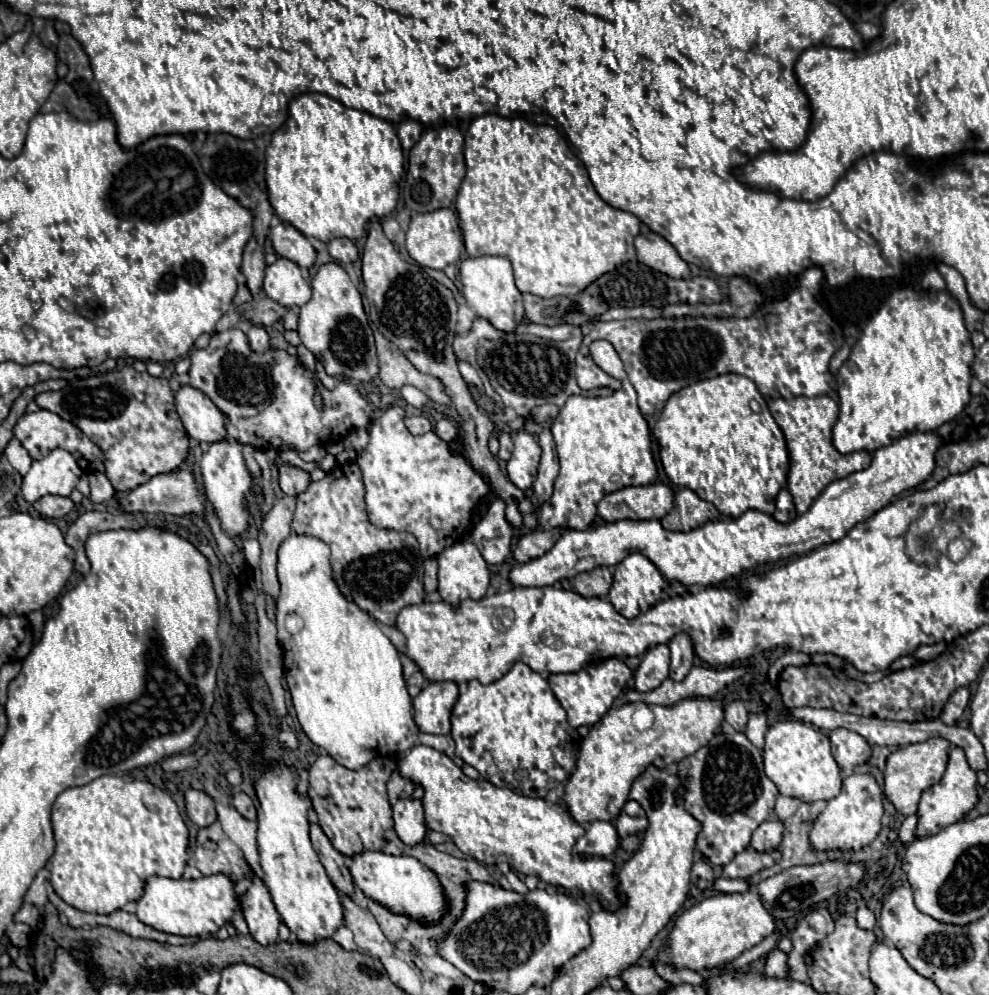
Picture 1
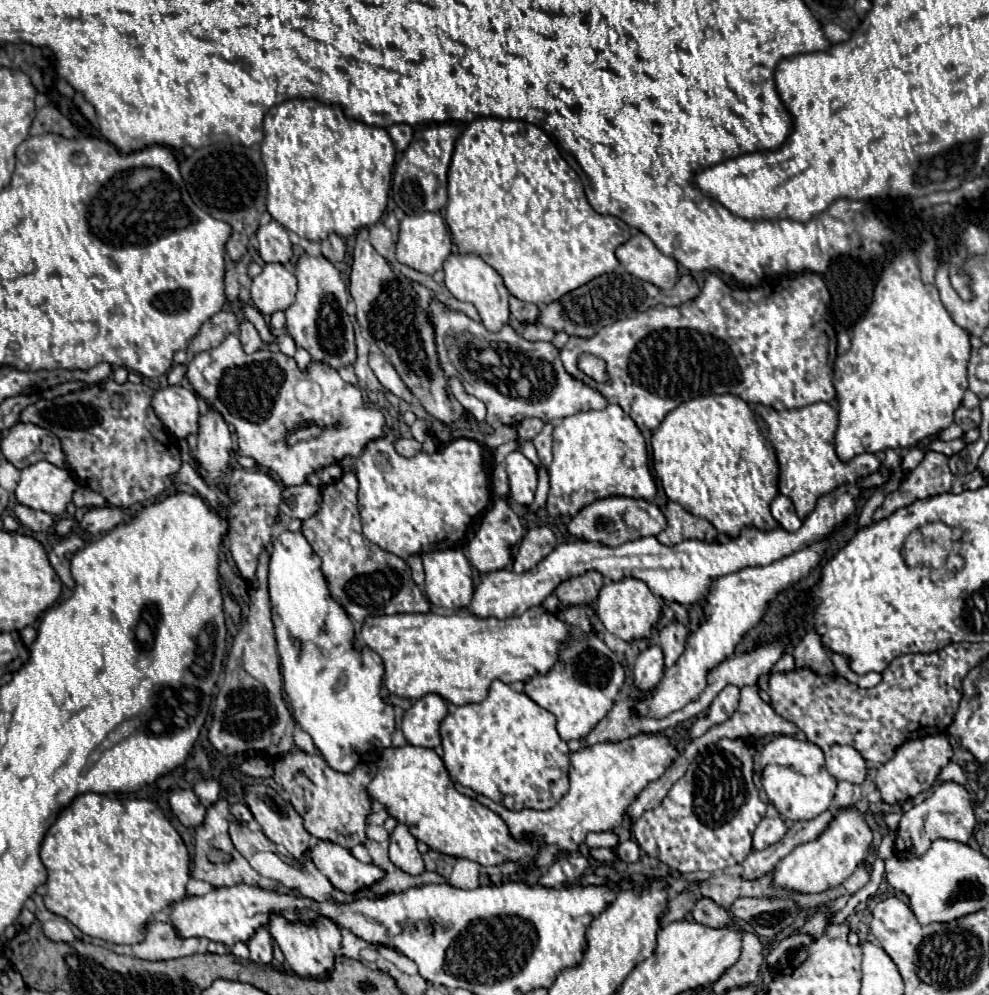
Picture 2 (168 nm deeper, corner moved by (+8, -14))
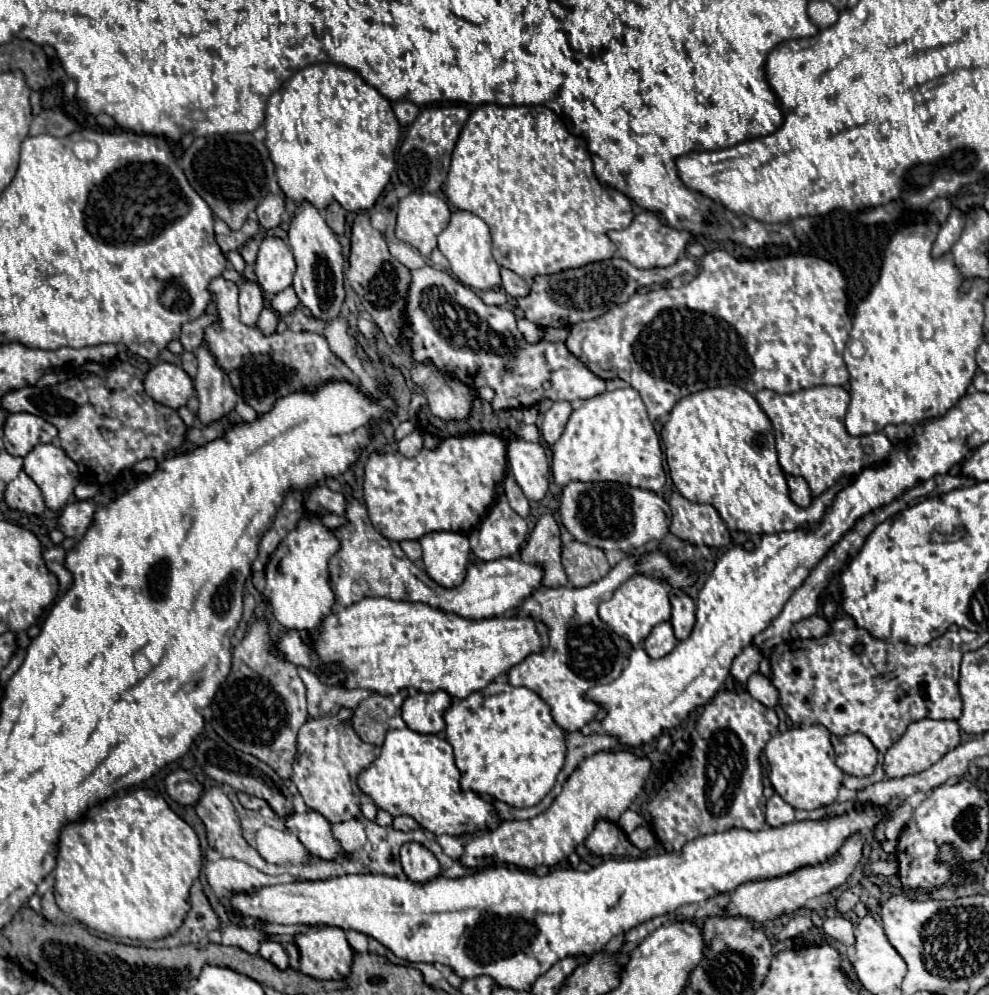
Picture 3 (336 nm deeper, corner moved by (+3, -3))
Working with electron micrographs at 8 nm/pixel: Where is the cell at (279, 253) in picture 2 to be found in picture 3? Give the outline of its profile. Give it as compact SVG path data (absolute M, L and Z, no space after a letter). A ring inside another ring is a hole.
M267 194L255 208L257 220L263 228L275 228L281 224L281 214L285 210L285 200L281 194Z

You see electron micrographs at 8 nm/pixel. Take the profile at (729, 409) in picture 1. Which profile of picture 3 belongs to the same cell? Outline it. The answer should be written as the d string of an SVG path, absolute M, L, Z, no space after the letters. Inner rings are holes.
M725 386L725 388L707 388L695 394L681 398L669 414L667 424L663 426L661 438L665 442L665 456L669 464L669 474L677 490L691 502L711 504L729 530L741 530L751 536L773 534L781 530L797 530L805 524L815 524L821 520L825 508L833 502L833 496L845 486L839 482L829 492L823 492L813 500L809 508L797 508L789 498L789 486L785 482L785 472L777 462L775 450L775 436L773 426L767 414L757 404L755 396L739 386Z

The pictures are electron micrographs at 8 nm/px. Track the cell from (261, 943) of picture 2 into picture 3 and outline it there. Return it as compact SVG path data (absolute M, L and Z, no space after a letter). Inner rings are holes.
M263 940L261 942L261 950L259 954L269 960L271 964L275 964L279 970L287 970L289 968L289 956L285 952L285 948L277 942L271 942L271 940Z

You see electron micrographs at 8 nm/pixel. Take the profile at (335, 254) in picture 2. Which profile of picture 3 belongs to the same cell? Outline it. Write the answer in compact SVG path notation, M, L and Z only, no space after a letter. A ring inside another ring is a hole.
M331 202L321 214L323 214L325 222L329 224L329 228L331 228L335 234L343 234L343 228L345 228L345 210L343 210L341 204Z

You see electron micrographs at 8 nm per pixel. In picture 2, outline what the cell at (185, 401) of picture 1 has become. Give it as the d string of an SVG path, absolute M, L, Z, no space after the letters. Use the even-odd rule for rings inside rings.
M180 385L158 389L152 397L152 407L168 433L172 433L176 439L186 439L198 433L198 399L190 389Z

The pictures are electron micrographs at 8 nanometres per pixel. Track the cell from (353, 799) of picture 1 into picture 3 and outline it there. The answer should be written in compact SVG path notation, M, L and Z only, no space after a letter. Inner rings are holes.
M341 708L333 716L319 716L307 720L299 730L297 760L293 764L293 784L299 788L305 804L325 816L329 822L345 822L359 818L361 790L357 786L357 774L363 772L377 756L375 744L363 742L351 726L351 708Z

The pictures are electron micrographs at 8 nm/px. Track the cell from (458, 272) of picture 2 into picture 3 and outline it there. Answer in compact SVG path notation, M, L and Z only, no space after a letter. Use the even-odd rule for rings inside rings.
M453 210L449 226L441 232L441 236L437 238L437 242L439 242L441 254L449 260L453 274L465 286L471 286L473 290L491 290L491 288L495 288L495 286L501 284L501 276L499 276L501 268L499 268L499 264L491 256L489 226L479 216L475 216L471 212Z

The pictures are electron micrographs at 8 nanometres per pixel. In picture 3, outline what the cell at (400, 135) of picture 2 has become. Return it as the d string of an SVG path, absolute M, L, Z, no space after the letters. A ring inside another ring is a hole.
M401 100L401 102L393 102L393 110L395 110L395 116L397 116L399 124L401 126L409 126L417 118L419 106L409 102L409 100Z

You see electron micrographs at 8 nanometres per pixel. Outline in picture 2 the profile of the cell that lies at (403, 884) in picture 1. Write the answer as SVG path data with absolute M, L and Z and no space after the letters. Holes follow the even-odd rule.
M318 841L308 851L308 857L332 881L332 885L344 893L370 889L384 879L384 869L358 861L348 849L330 841Z

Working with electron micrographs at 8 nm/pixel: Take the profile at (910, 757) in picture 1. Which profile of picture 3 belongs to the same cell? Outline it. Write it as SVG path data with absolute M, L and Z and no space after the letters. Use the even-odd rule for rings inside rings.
M933 718L917 720L909 724L905 734L885 752L885 762L883 762L885 774L889 778L905 778L905 776L919 774L931 768L937 760L941 760L941 756L957 748L959 742L961 742L961 736L959 736L959 726L955 720L933 720Z

